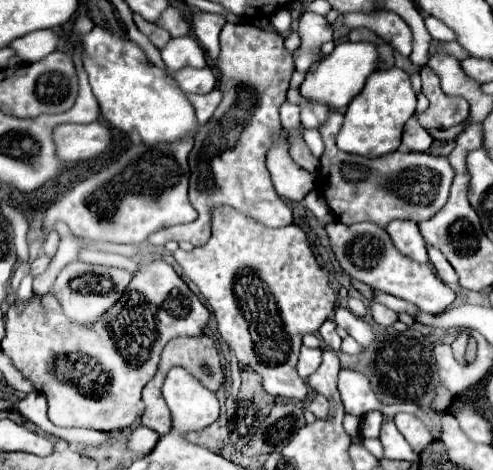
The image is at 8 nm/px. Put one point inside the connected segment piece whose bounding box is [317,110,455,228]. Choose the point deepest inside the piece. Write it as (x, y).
(402, 185)

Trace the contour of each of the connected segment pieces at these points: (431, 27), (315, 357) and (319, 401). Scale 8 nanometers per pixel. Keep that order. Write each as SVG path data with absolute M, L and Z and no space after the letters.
M427 16L427 18L425 18L425 26L427 26L429 34L431 34L435 40L443 40L443 42L455 40L453 30L449 30L441 20L437 20L437 18L433 18L433 16Z
M303 346L301 348L301 354L299 354L299 364L297 364L297 372L303 380L307 380L321 364L321 350L319 348L307 348Z
M315 394L315 396L311 398L309 410L311 410L317 418L325 420L325 416L329 416L329 400L327 400L325 396L321 396L321 394Z

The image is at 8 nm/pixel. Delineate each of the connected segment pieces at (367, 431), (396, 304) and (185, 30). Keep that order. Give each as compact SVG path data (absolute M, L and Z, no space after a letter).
M377 410L367 412L363 416L363 422L361 422L361 436L363 438L377 438L381 422L383 422L383 414L381 412L377 412Z
M377 292L377 294L375 294L375 300L379 300L381 304L389 306L389 308L395 310L395 312L407 312L407 314L411 314L411 316L417 316L417 306L415 306L415 304L409 304L409 302L405 302L405 300L395 298L395 296Z
M179 4L169 6L163 16L157 20L159 26L163 26L165 30L169 30L171 36L185 36L189 34L189 22L187 16L183 14L183 8Z

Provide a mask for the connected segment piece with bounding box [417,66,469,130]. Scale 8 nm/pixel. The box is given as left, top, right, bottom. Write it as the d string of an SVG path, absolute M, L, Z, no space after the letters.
M427 66L421 68L421 80L423 80L423 94L429 98L429 108L417 116L423 128L435 128L435 130L447 130L451 126L461 124L469 114L469 102L459 96L447 96L443 94L439 86L439 78L433 70Z

